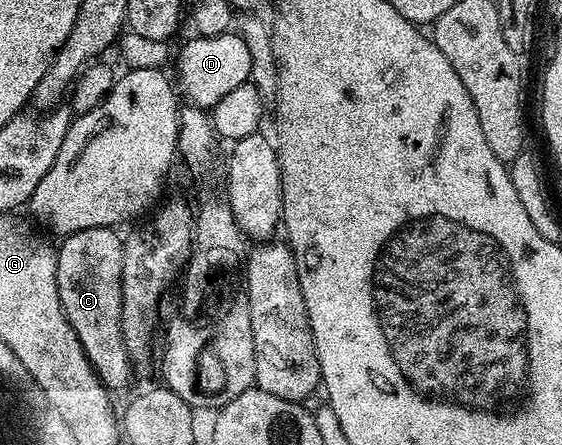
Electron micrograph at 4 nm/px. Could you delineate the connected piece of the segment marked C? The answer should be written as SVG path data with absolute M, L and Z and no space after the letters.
M92 227L64 237L57 250L56 282L66 318L75 330L90 363L102 383L112 391L128 386L133 363L122 334L122 250L124 241L116 229Z

